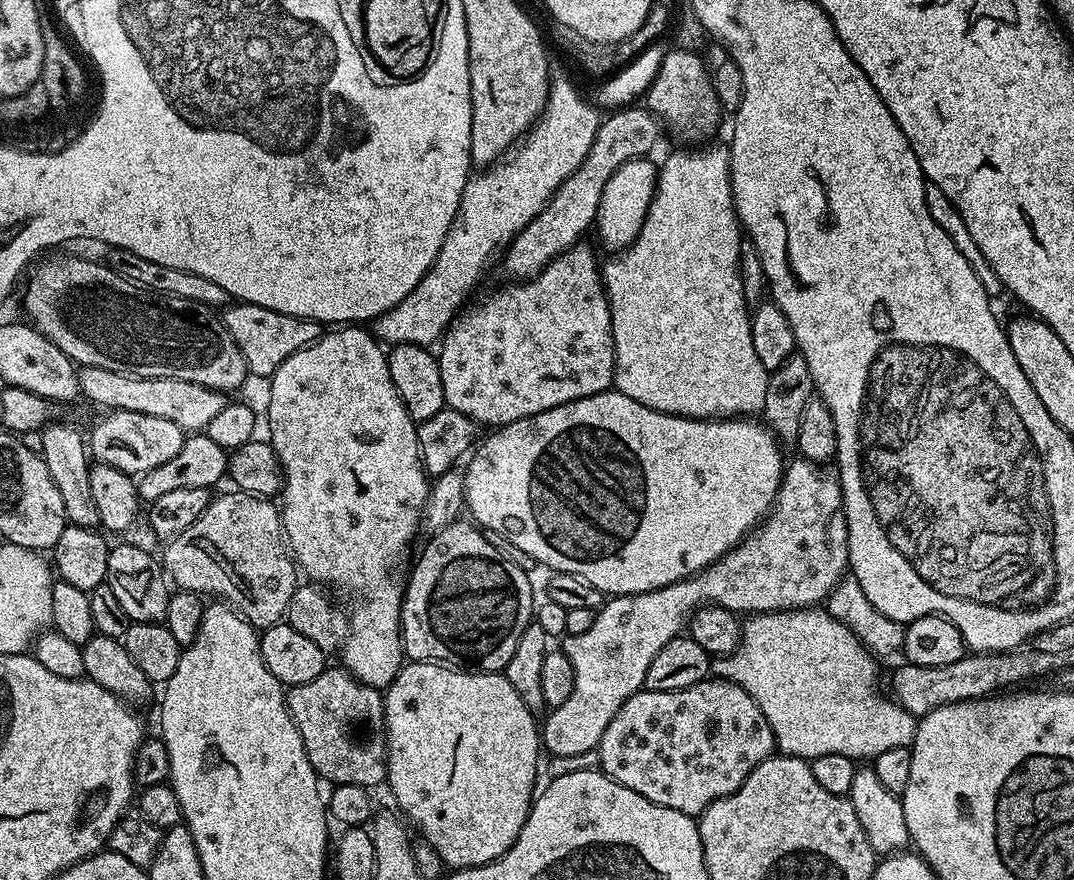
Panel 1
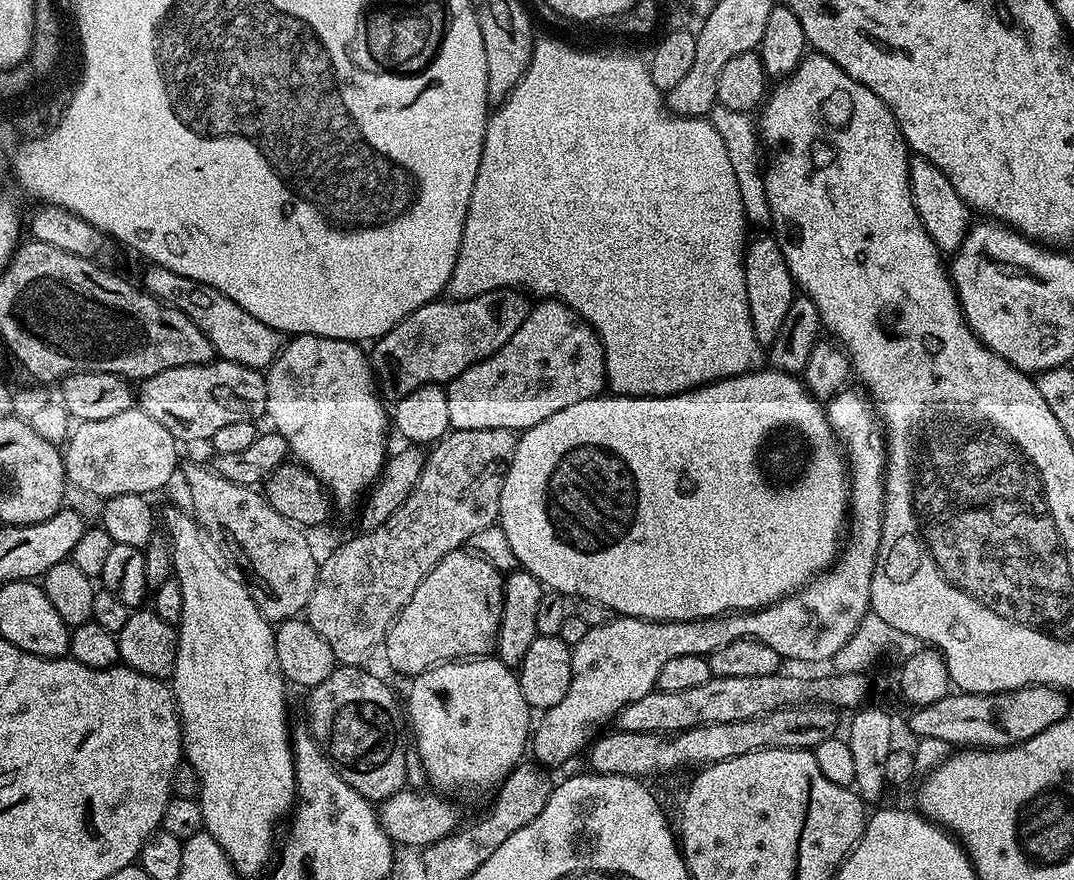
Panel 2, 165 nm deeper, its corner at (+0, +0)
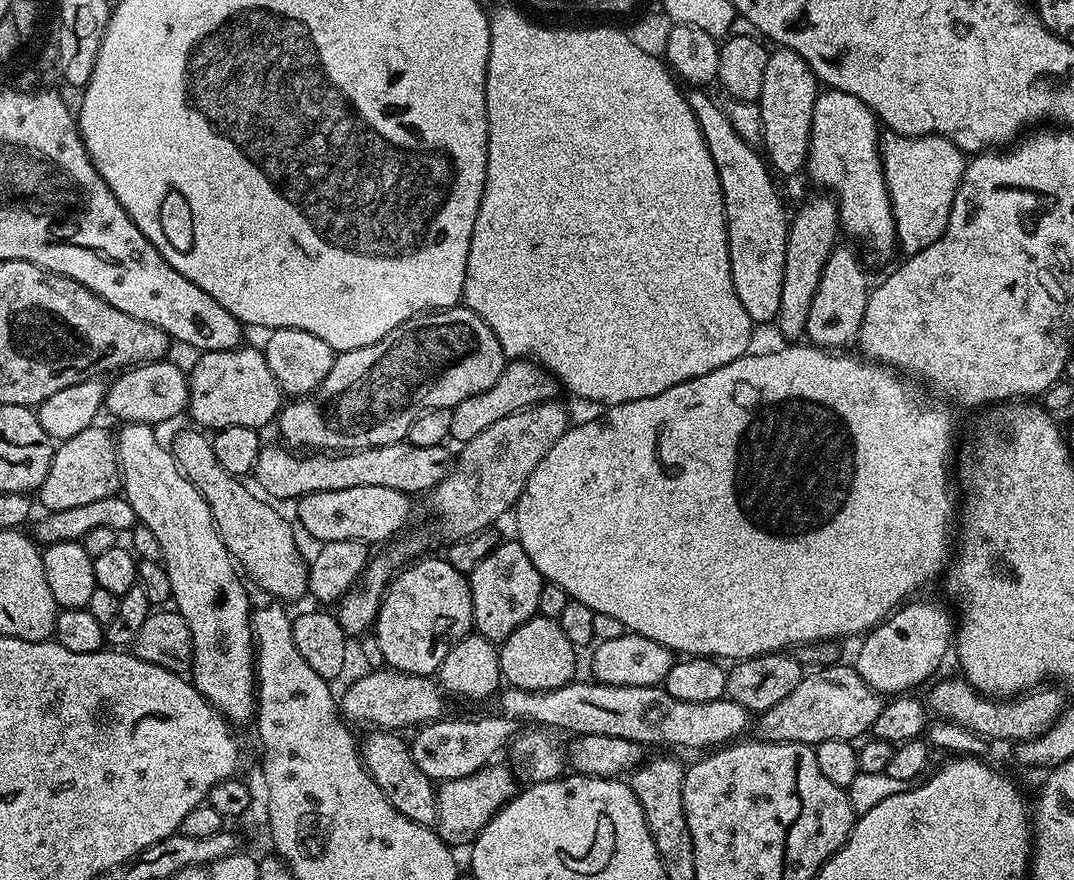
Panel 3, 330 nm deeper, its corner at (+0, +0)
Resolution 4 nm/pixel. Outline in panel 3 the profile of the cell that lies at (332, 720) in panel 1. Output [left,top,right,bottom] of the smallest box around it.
[362,730,438,826]

